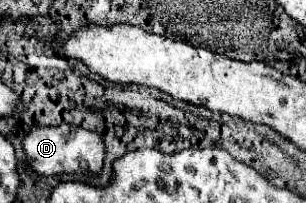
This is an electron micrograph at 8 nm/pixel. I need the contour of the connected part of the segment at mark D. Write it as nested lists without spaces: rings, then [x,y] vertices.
[[[62,123],[58,127],[38,127],[34,125],[22,139],[22,149],[32,171],[38,175],[62,175],[62,173],[100,173],[104,161],[102,139],[78,125]]]

